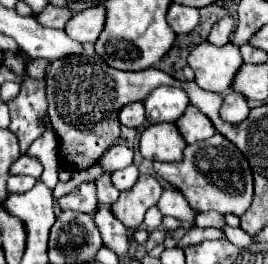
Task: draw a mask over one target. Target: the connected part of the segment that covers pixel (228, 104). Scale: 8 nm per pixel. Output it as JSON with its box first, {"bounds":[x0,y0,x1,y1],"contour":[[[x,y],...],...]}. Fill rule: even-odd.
{"bounds":[220,91,250,125],"contour":[[[230,91],[222,101],[220,117],[230,125],[238,125],[248,117],[248,111],[250,111],[250,107],[246,103],[246,97],[242,93]]]}

